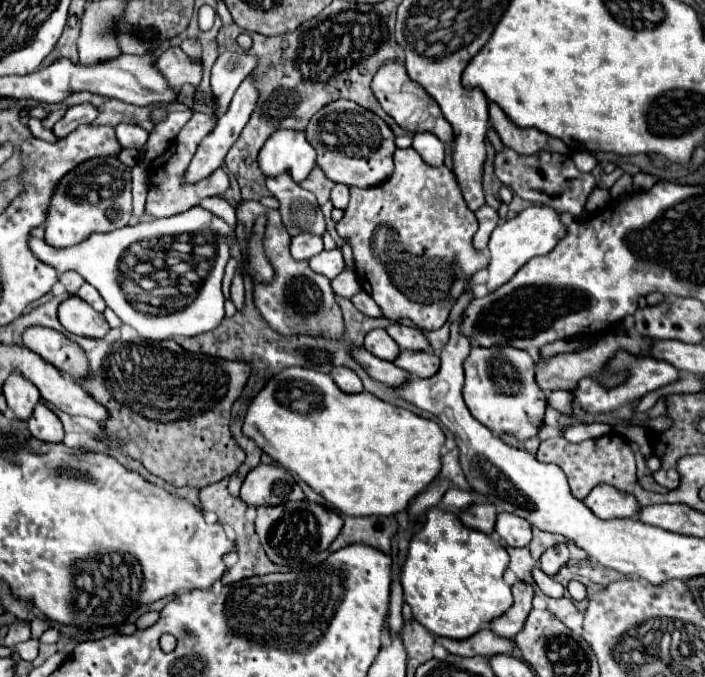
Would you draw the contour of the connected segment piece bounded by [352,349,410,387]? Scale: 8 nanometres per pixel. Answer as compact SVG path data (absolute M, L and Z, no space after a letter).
M352 349L352 355L360 361L360 365L376 379L376 381L382 381L386 383L388 387L402 387L408 383L410 379L410 373L396 367L394 363L390 361L384 361L384 359L378 359L374 357L372 353L368 353L366 349Z

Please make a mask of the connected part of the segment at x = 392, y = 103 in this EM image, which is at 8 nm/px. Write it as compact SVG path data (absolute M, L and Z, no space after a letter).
M388 61L386 65L382 65L374 79L372 79L372 93L376 95L378 103L382 105L382 109L406 131L410 133L422 133L422 131L430 131L434 133L444 145L452 145L452 127L448 125L448 121L444 119L444 115L440 113L440 107L436 105L436 101L426 93L424 87L420 87L416 81L412 81L406 73L404 61Z

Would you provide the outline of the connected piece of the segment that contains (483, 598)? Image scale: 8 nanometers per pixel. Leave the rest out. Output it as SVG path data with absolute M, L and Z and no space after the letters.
M432 507L426 511L420 531L410 539L408 559L402 569L404 601L410 605L414 619L436 637L446 637L456 641L468 639L480 629L486 629L496 617L504 615L510 609L512 593L502 579L502 573L508 567L508 561L510 557L506 549L498 545L490 535L464 527L458 515L454 513Z

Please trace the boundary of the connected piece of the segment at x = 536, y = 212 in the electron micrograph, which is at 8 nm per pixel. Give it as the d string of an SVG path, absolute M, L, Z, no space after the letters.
M532 205L524 209L520 215L516 215L514 219L500 223L498 229L494 229L488 243L488 251L490 251L488 279L486 279L488 293L496 291L500 285L510 281L516 275L516 271L532 257L550 253L556 247L556 243L564 237L564 233L566 233L566 227L560 221L560 215L554 209L544 205Z

